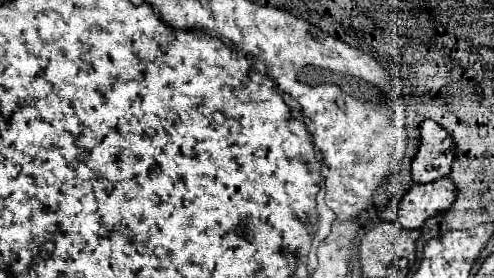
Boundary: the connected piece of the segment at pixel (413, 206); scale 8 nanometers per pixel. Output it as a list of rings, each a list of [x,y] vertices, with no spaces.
[[[443,177],[433,183],[415,183],[407,193],[399,197],[399,209],[393,217],[391,207],[379,211],[385,221],[399,221],[405,229],[419,229],[423,221],[435,213],[441,213],[453,205],[455,185],[451,179]]]

